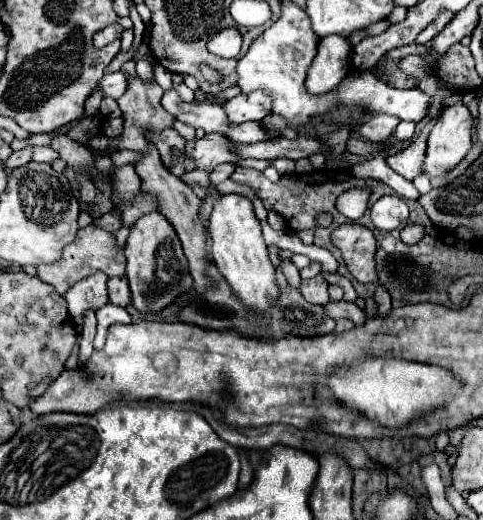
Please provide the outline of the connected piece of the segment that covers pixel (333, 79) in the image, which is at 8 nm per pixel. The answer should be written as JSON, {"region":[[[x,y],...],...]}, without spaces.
{"region":[[[327,36],[319,42],[317,56],[307,74],[307,92],[331,92],[351,70],[351,46],[341,36]]]}

